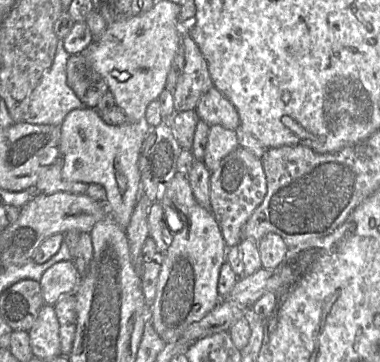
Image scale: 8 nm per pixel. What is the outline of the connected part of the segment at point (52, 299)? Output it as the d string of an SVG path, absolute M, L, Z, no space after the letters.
M60 261L48 268L39 281L44 304L55 305L58 300L76 290L79 274L73 261Z

